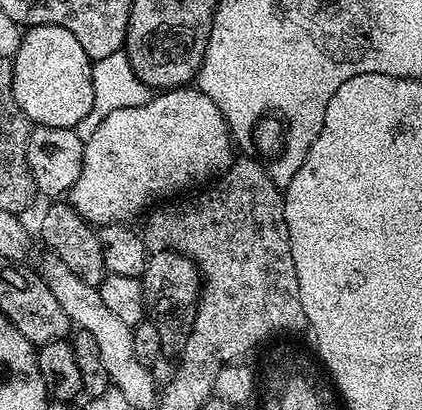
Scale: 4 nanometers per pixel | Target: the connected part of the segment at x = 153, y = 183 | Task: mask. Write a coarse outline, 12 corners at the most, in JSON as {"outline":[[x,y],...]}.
{"outline":[[193,85],[107,113],[67,199],[131,221],[235,162]]}

